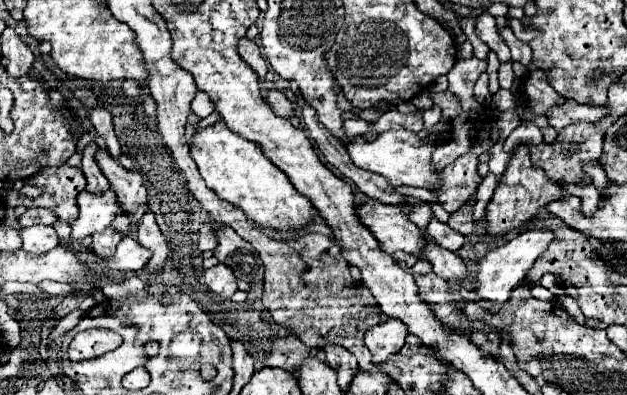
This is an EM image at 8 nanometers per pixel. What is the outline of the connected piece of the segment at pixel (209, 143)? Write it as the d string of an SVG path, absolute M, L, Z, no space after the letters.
M218 121L206 129L198 129L192 137L190 153L206 185L220 199L240 207L256 225L276 231L300 231L312 221L316 209L310 205L310 201L292 187L288 177L270 159L264 157L256 143L232 133L224 121Z

